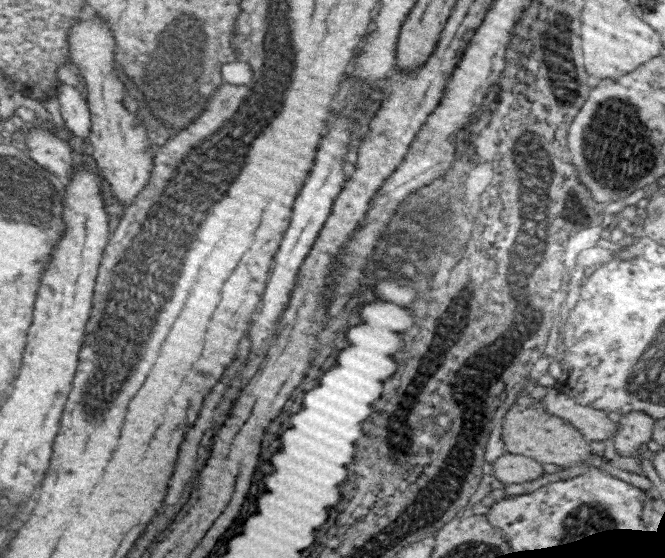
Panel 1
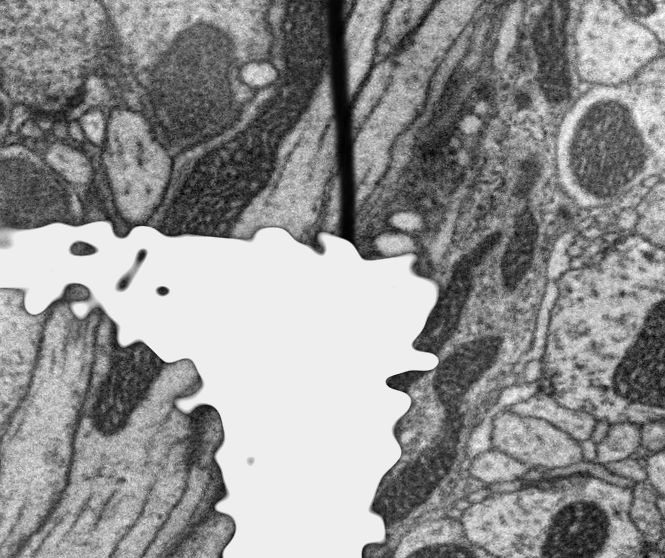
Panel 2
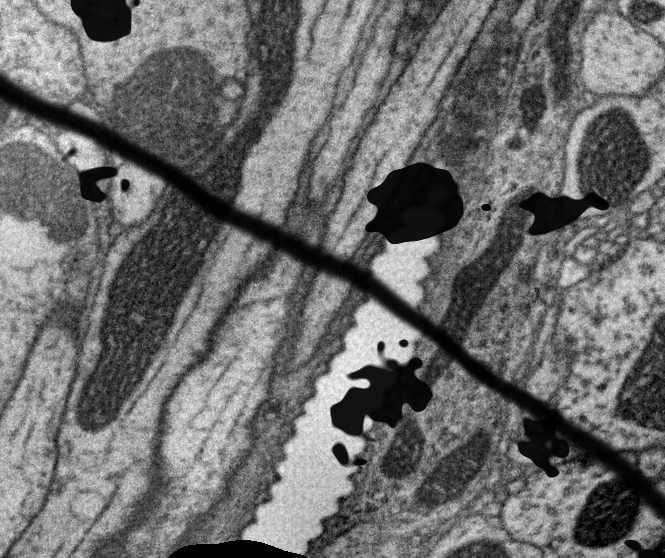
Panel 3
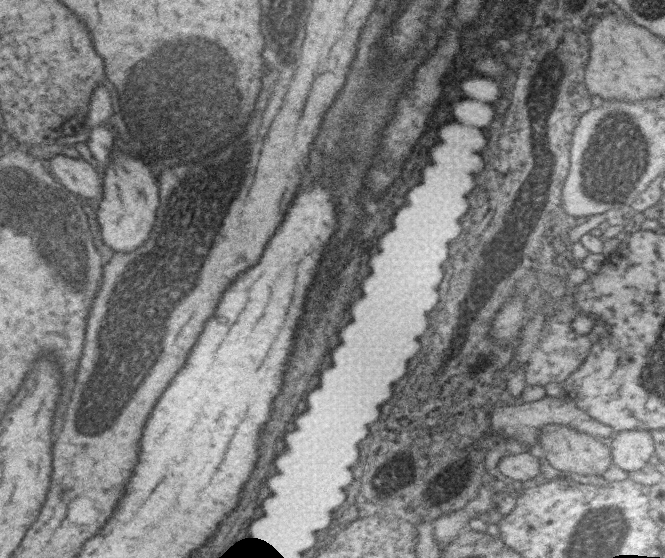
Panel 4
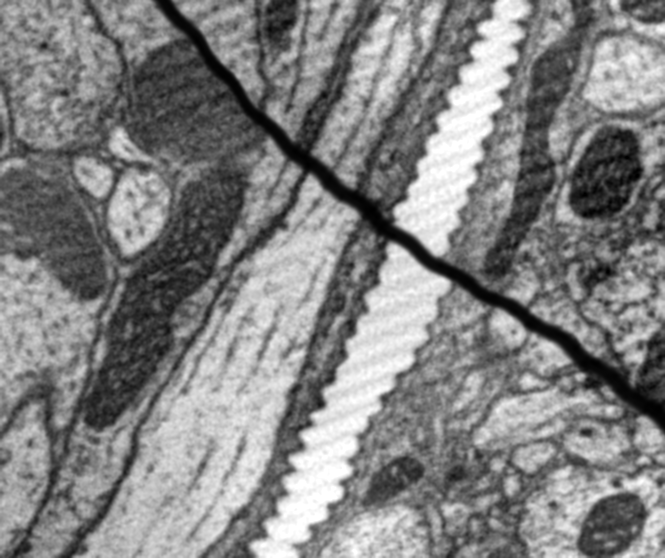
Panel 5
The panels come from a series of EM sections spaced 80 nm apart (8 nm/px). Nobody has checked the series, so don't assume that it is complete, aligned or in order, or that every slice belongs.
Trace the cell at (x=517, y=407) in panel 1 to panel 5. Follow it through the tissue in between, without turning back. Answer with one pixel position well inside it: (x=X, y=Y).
(x=602, y=445)

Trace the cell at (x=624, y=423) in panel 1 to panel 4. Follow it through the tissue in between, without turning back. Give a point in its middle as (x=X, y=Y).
(x=631, y=450)

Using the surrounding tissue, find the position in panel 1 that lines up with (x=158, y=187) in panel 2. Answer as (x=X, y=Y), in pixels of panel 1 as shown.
(x=144, y=187)

